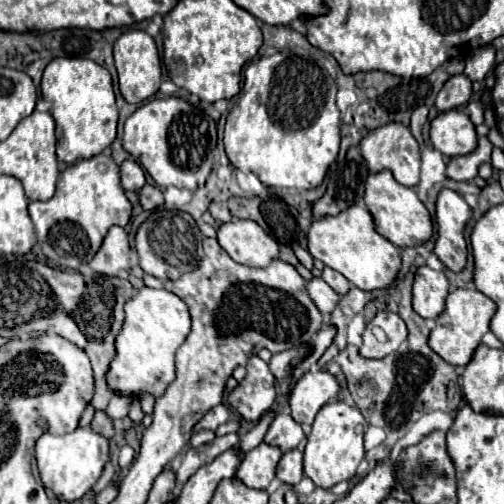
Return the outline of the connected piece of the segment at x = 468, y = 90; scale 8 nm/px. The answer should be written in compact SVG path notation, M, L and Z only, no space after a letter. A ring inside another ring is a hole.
M456 74L446 80L442 86L438 98L436 98L436 108L438 112L446 112L452 108L464 106L472 96L472 82L466 74Z

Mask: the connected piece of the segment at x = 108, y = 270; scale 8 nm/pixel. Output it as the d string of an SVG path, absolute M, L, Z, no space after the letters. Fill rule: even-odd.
M112 226L104 238L104 244L100 246L100 252L96 252L96 256L92 258L90 266L100 274L118 276L120 272L130 270L128 252L128 234L120 226Z

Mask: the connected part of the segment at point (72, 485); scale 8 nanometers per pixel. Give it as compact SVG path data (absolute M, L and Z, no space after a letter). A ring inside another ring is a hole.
M76 428L70 434L54 436L54 434L42 434L36 442L36 462L40 470L40 478L46 488L54 492L54 496L62 502L74 502L80 500L96 480L100 478L104 464L108 460L108 440L92 432L90 428Z

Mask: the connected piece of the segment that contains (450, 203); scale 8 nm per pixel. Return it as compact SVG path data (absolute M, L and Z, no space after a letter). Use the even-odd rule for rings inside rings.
M440 190L436 198L436 224L438 238L434 254L452 272L460 272L466 266L466 240L464 226L470 220L470 206L454 190Z

